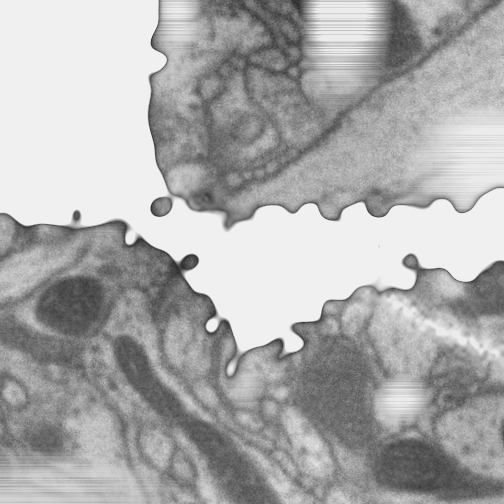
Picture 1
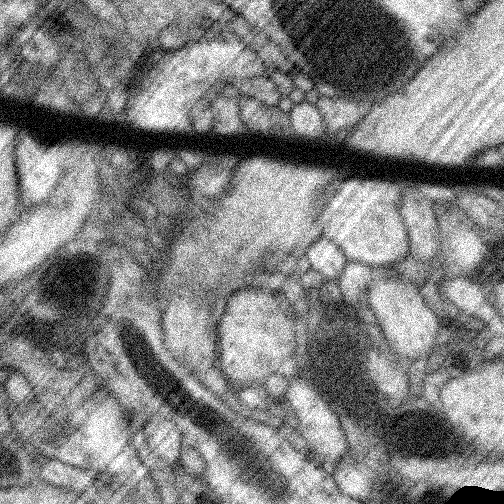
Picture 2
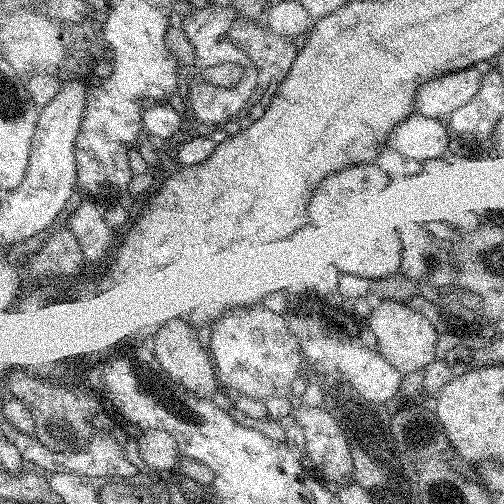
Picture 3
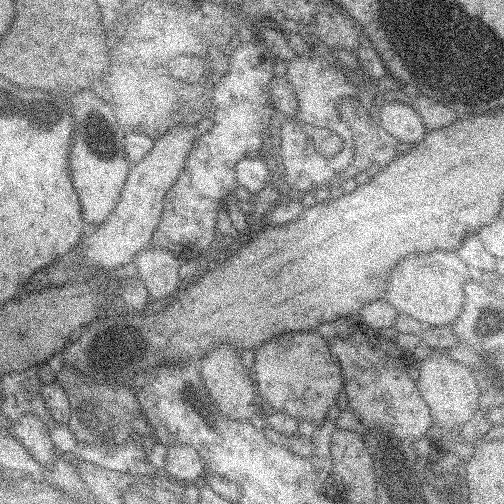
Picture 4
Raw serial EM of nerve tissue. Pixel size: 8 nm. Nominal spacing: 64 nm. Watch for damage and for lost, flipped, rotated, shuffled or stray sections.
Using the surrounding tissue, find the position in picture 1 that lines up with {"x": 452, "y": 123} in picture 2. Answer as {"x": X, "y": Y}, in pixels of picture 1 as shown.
{"x": 456, "y": 110}

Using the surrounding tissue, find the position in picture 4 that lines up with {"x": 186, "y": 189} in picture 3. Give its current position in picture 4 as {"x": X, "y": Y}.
{"x": 266, "y": 253}

